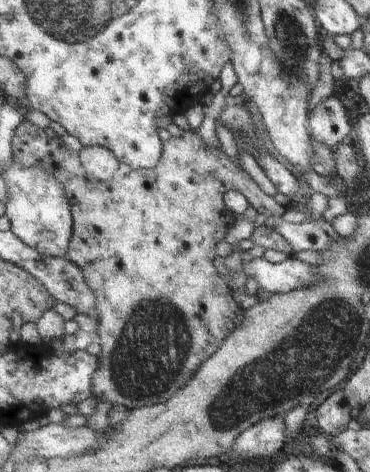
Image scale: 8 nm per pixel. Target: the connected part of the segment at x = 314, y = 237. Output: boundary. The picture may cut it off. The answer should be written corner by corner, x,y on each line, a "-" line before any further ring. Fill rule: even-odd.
279,217
277,231
286,238
296,252
313,250
314,252
330,252
332,238
328,232
318,224
318,220
305,220
301,223
292,223

